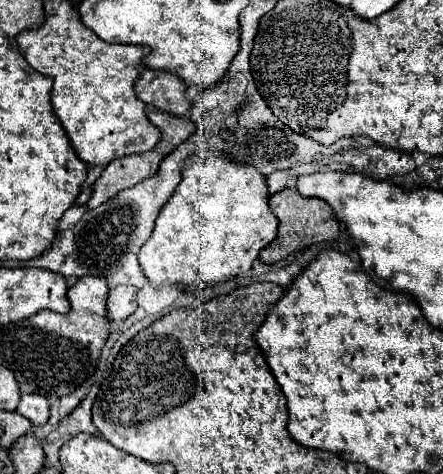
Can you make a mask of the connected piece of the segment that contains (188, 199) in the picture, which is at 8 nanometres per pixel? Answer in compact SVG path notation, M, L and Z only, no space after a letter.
M200 151L186 161L184 181L162 207L152 237L138 253L138 263L152 287L178 283L184 287L184 293L196 295L204 287L214 287L236 279L238 273L246 273L258 253L276 237L276 231L278 219L268 207L266 179L254 167L234 163L226 155Z

